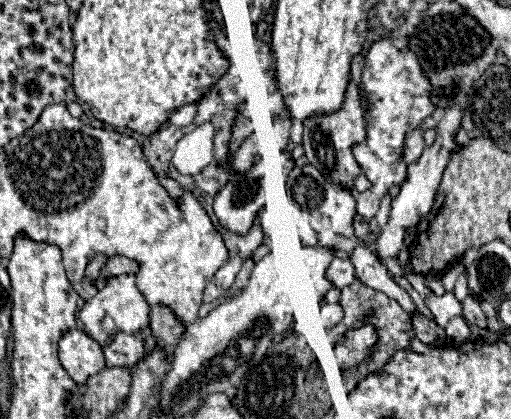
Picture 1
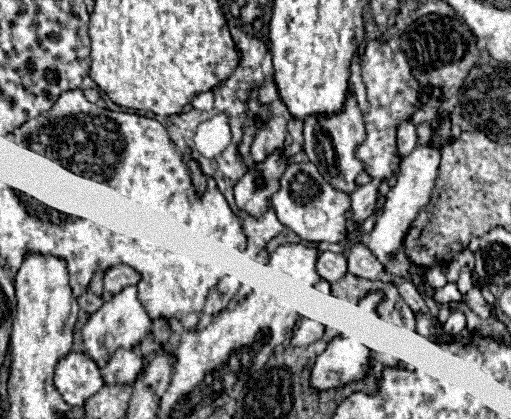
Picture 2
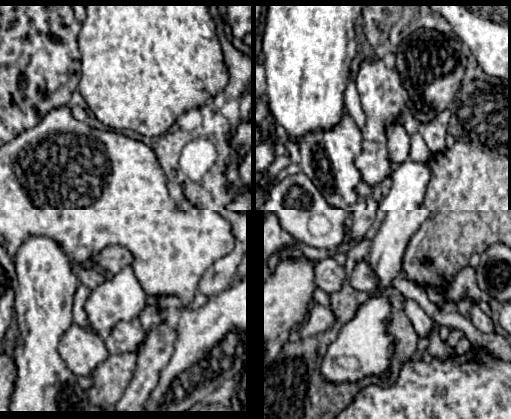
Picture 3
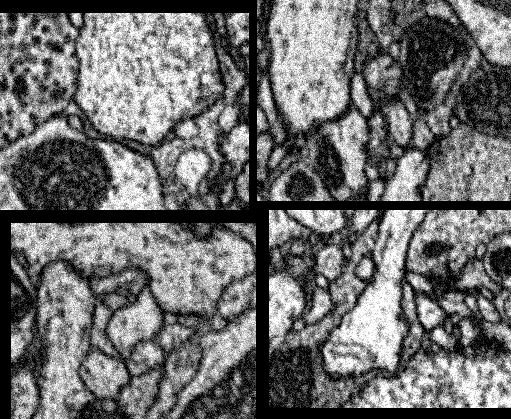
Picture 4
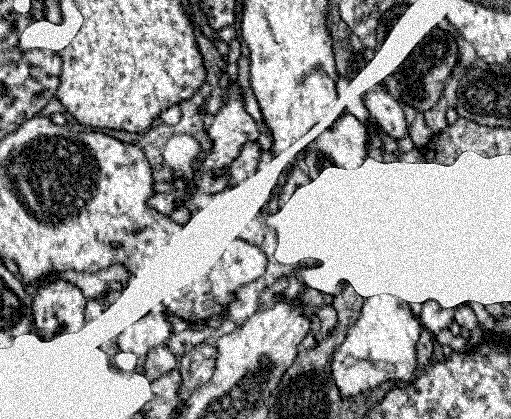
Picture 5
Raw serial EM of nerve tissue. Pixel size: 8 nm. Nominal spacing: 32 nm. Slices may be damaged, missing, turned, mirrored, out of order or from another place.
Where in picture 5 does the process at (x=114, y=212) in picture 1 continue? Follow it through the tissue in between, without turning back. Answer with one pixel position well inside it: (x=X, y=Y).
(x=50, y=196)

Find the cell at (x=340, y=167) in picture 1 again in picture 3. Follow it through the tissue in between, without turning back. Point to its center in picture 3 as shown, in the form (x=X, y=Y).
(x=327, y=157)

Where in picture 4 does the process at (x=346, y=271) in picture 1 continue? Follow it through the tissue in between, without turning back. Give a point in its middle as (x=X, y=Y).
(x=330, y=262)

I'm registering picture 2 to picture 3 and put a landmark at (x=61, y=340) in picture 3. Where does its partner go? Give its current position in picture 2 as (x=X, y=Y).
(x=58, y=372)

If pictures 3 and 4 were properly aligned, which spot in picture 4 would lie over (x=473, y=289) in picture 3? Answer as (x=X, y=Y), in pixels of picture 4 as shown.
(x=478, y=277)

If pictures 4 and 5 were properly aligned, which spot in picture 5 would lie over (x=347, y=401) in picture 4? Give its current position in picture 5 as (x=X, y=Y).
(x=365, y=412)

